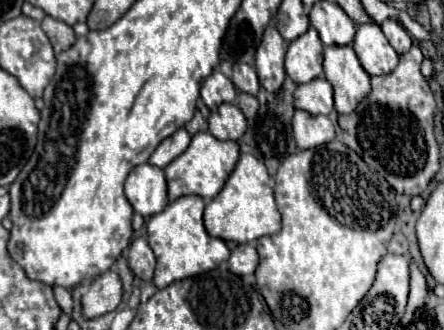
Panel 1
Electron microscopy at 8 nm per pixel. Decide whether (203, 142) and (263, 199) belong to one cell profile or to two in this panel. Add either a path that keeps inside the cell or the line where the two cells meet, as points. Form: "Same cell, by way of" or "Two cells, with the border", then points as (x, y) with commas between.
Two cells, with the border (206, 201), (212, 200), (221, 191), (229, 174), (231, 174), (235, 164), (239, 161), (240, 153)

